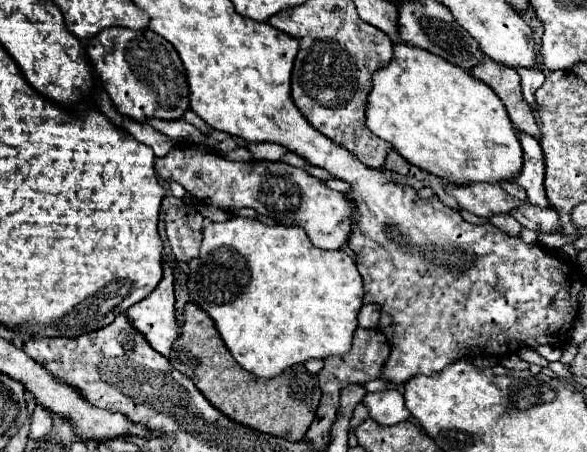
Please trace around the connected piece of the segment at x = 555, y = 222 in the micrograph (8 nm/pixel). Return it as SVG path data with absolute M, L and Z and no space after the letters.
M523 203L515 213L515 219L535 233L561 233L561 221L555 209L541 209L531 203Z

